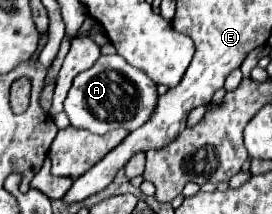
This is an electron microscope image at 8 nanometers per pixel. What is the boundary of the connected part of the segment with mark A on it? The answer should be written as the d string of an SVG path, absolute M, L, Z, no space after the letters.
M118 54L100 56L92 68L74 78L74 84L64 100L64 112L72 126L90 130L94 134L106 134L114 128L136 130L150 118L156 98L156 84L144 72L138 72L138 68L130 66Z

